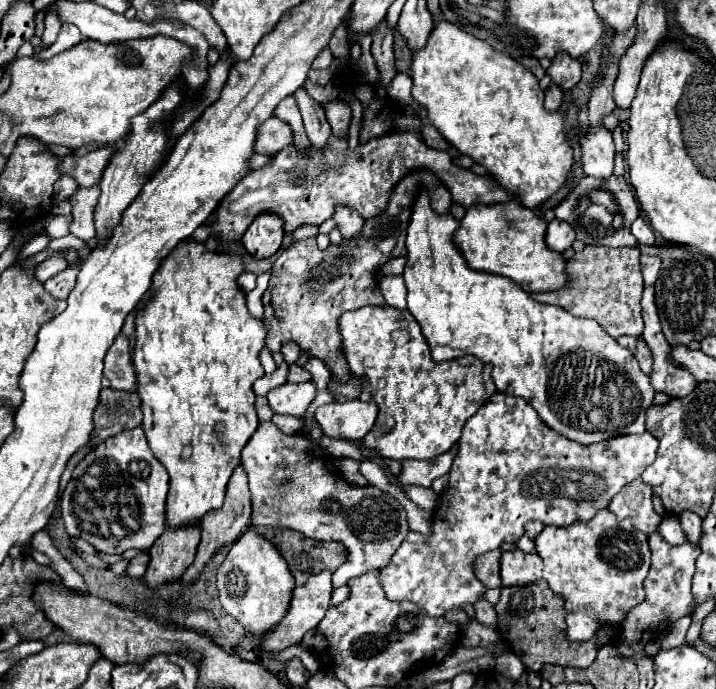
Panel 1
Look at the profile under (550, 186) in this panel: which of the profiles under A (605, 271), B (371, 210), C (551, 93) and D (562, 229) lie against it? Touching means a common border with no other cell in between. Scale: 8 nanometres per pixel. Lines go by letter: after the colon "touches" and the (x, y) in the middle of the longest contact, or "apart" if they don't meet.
A: apart
B: touches (499, 185)
C: touches (545, 107)
D: apart

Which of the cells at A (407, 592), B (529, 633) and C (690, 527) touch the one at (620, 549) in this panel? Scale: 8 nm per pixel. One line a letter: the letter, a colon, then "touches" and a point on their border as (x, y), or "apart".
A: touches (576, 520)
B: touches (565, 613)
C: apart

